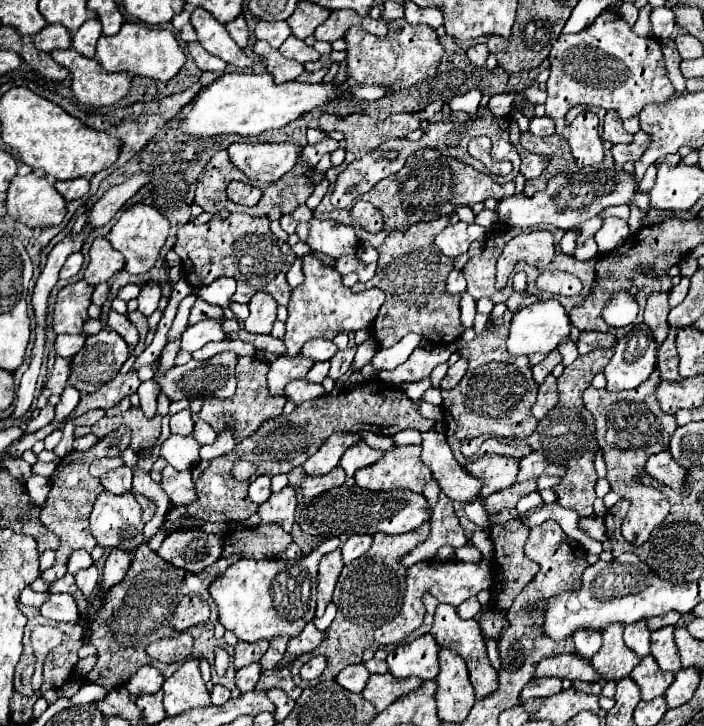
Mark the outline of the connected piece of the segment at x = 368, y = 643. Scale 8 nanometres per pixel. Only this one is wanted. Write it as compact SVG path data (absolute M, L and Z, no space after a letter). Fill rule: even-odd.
M423 525L417 531L409 531L409 533L401 533L401 535L375 533L373 547L361 559L343 567L337 587L335 587L335 593L333 593L333 603L337 605L337 615L335 615L333 623L327 627L323 643L311 653L303 654L287 666L297 686L307 689L307 687L313 687L322 681L335 680L341 669L361 663L361 655L365 649L371 649L371 651L379 649L379 645L373 639L373 633L377 627L381 627L381 623L387 623L389 619L393 619L393 615L397 615L397 611L401 609L403 593L405 593L407 569L401 567L399 559L401 559L401 555L405 555L405 551L423 543L427 539L427 535L429 535L429 525ZM317 655L327 657L325 671L316 680L303 681L299 675L300 668Z

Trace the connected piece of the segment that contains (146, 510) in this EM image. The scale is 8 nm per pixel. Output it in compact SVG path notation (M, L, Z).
M135 493L135 499L137 499L139 505L143 507L143 521L145 521L145 523L151 521L153 515L155 515L155 505L153 505L147 497L143 497L143 495L139 495L139 493Z

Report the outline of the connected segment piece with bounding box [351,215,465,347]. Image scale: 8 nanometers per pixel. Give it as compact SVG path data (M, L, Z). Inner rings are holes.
M441 215L439 219L429 223L415 223L407 231L393 231L387 239L377 247L379 251L379 267L377 275L367 283L355 283L351 291L359 293L371 287L379 287L385 291L385 303L373 321L373 335L379 347L393 347L407 333L423 335L433 345L449 345L457 341L465 327L459 319L459 295L451 295L445 289L447 275L453 271L453 259L437 251L433 237L449 225L449 215Z

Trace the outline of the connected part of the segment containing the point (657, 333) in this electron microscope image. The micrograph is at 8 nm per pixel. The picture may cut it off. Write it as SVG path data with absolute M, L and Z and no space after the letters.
M651 293L645 305L645 325L651 329L657 349L667 339L667 333L671 329L667 323L667 315L671 311L667 297L669 297L667 293Z

